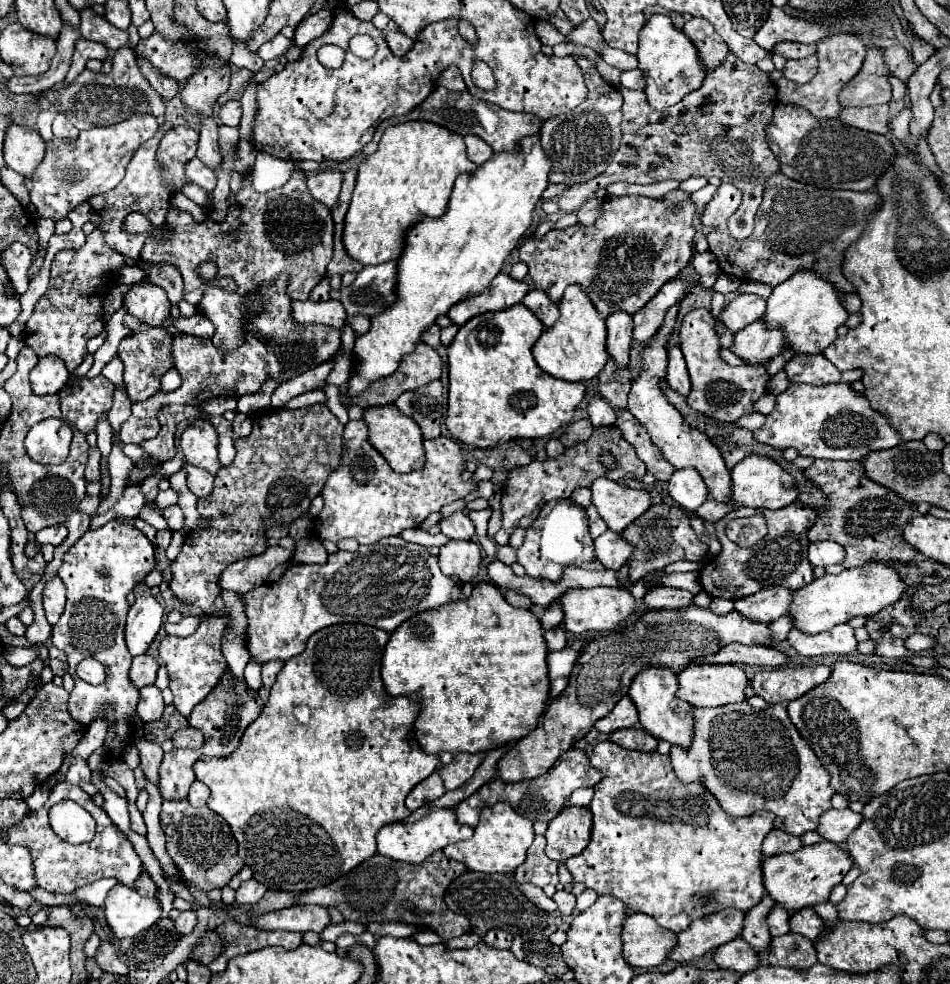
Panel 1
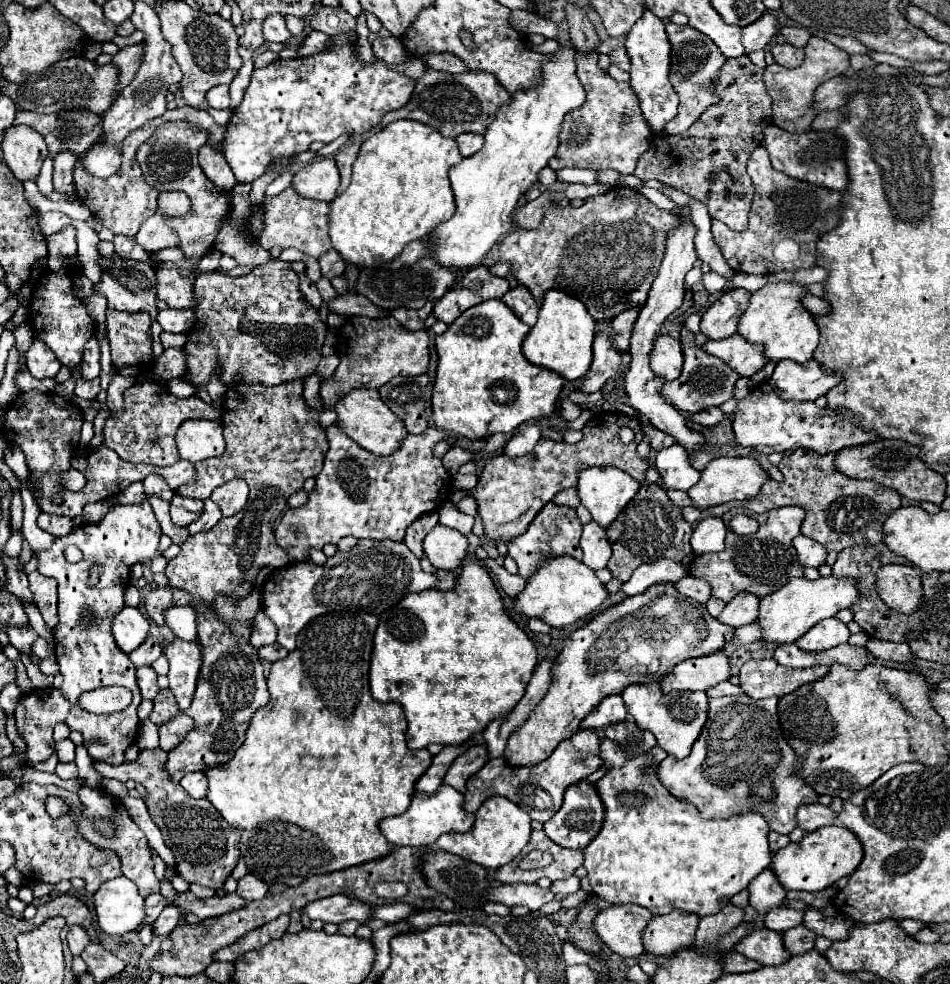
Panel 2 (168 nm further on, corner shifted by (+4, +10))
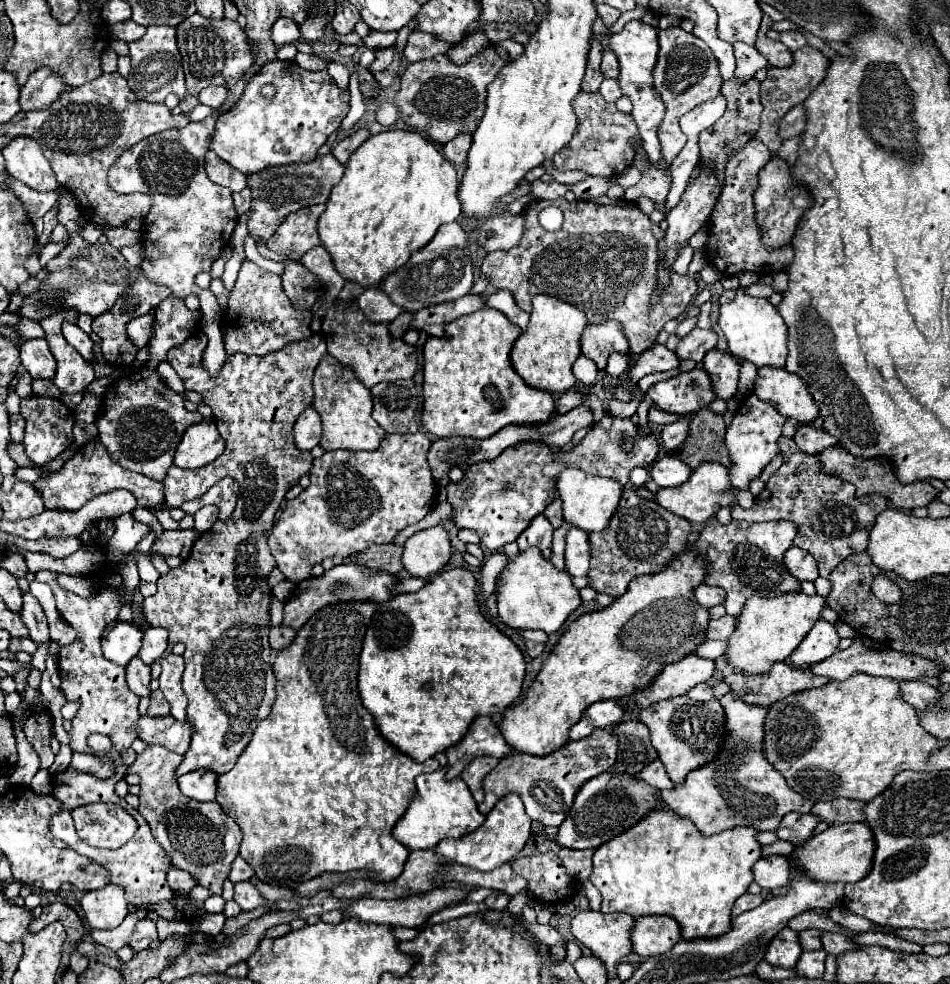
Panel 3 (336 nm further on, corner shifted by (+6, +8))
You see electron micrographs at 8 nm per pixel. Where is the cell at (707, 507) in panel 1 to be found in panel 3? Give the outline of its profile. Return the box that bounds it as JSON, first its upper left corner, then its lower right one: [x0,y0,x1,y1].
[733,437,887,578]

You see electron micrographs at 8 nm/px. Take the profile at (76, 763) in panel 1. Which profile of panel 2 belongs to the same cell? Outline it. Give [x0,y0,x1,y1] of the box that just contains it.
[55,738,75,762]

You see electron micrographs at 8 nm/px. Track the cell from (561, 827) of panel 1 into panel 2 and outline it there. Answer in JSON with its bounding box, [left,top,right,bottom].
[545,782,605,850]

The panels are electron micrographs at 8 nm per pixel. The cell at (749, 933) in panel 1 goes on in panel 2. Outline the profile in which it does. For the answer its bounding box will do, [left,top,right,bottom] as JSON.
[747,868,787,912]

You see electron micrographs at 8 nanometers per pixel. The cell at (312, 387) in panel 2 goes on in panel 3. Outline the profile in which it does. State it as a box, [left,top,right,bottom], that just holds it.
[293,408,321,450]

